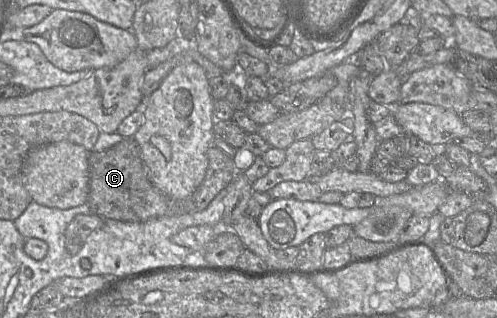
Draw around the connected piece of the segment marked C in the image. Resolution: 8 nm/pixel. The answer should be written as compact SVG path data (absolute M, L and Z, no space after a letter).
M124 138L121 142L100 152L90 151L86 204L92 214L103 219L127 222L144 222L152 218L180 216L202 211L221 190L229 185L236 174L233 158L218 147L210 146L207 157L208 167L202 183L189 197L174 199L160 191L150 181L140 147L134 138Z

